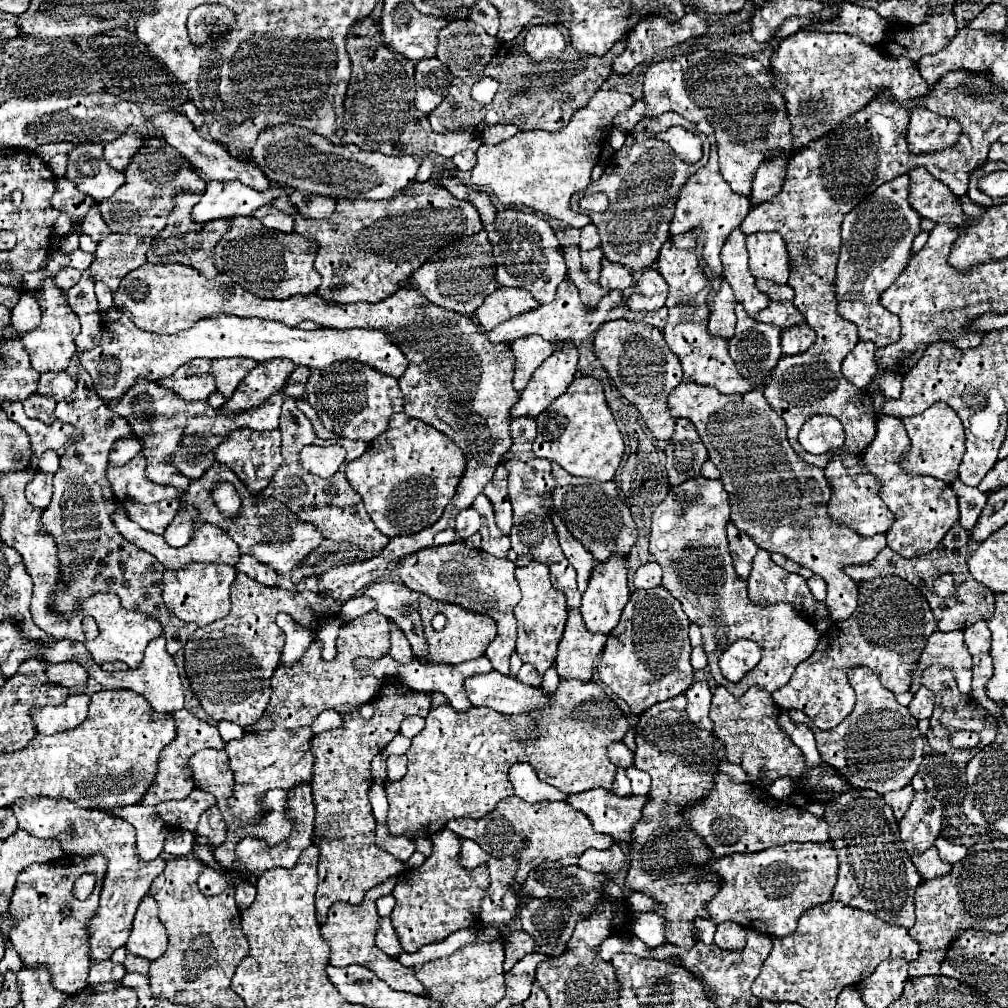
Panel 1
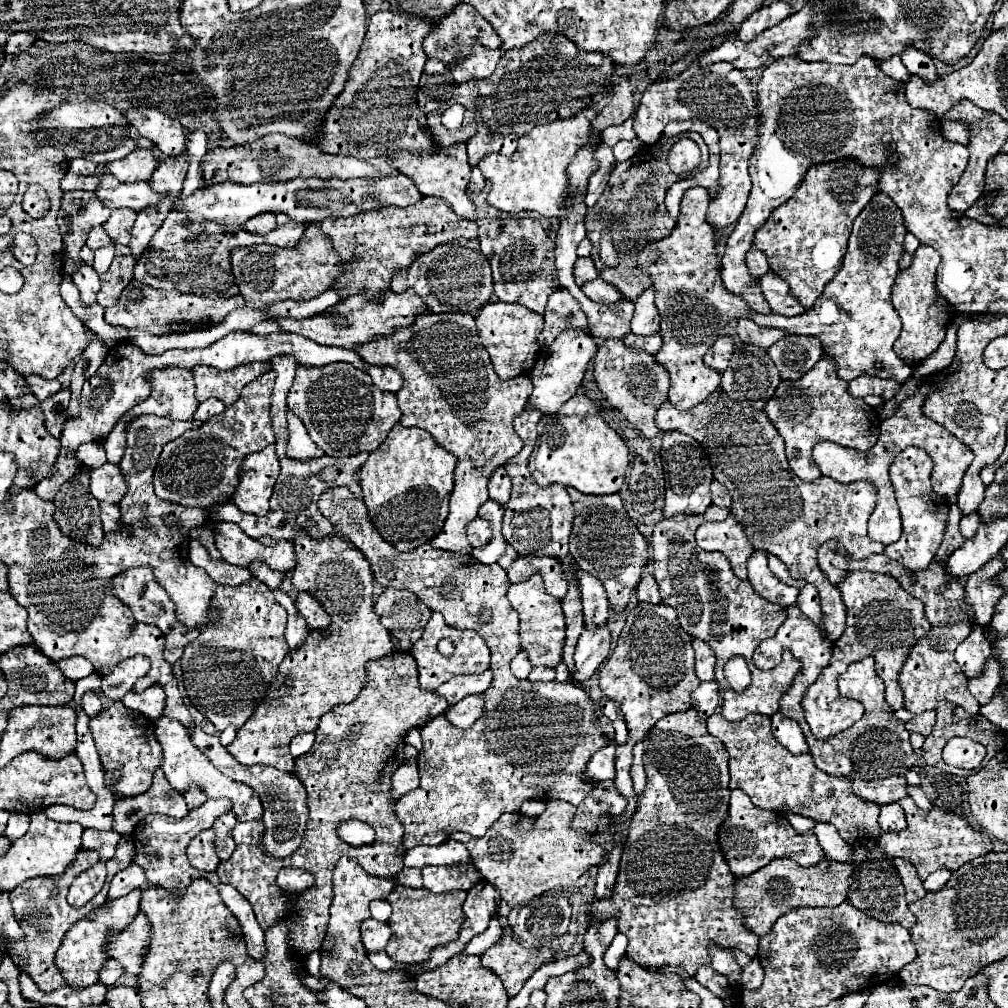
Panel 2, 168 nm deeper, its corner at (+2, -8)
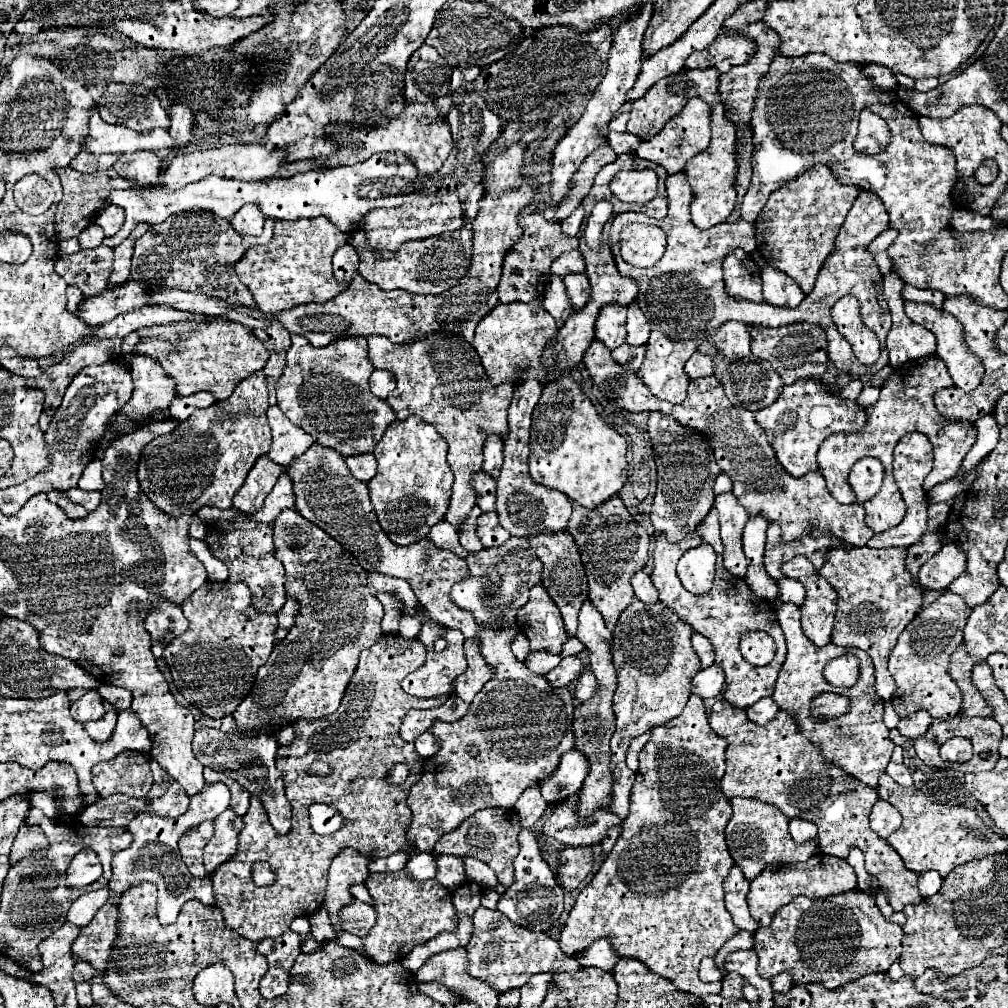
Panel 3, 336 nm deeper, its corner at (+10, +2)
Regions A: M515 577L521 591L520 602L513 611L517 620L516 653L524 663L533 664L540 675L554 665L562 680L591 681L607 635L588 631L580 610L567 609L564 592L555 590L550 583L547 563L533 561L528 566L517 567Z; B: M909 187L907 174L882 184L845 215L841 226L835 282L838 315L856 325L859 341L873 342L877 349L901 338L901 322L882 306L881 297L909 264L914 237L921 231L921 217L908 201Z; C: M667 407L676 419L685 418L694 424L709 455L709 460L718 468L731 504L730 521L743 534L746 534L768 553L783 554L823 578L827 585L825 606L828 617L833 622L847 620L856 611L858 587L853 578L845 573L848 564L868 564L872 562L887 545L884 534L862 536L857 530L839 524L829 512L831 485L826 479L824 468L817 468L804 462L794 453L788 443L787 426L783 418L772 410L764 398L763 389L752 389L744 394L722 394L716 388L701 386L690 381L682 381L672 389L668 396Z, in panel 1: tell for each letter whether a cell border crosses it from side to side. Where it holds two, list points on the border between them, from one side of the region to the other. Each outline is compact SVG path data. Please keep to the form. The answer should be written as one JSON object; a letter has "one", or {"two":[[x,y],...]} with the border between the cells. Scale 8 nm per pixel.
{"A":{"two":[[568,609],[563,632],[557,645],[554,664]]},"B":"one","C":"one"}

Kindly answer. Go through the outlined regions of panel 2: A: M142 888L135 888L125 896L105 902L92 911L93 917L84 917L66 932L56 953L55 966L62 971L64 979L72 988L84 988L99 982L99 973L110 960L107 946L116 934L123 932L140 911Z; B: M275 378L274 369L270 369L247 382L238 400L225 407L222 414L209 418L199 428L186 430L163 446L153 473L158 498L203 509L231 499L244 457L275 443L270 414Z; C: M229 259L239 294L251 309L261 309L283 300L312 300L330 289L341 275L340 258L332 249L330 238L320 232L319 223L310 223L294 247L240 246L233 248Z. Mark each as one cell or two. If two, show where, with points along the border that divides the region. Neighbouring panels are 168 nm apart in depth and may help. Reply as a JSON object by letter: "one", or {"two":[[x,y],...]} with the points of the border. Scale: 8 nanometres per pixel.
{"A":"one","B":"one","C":"one"}

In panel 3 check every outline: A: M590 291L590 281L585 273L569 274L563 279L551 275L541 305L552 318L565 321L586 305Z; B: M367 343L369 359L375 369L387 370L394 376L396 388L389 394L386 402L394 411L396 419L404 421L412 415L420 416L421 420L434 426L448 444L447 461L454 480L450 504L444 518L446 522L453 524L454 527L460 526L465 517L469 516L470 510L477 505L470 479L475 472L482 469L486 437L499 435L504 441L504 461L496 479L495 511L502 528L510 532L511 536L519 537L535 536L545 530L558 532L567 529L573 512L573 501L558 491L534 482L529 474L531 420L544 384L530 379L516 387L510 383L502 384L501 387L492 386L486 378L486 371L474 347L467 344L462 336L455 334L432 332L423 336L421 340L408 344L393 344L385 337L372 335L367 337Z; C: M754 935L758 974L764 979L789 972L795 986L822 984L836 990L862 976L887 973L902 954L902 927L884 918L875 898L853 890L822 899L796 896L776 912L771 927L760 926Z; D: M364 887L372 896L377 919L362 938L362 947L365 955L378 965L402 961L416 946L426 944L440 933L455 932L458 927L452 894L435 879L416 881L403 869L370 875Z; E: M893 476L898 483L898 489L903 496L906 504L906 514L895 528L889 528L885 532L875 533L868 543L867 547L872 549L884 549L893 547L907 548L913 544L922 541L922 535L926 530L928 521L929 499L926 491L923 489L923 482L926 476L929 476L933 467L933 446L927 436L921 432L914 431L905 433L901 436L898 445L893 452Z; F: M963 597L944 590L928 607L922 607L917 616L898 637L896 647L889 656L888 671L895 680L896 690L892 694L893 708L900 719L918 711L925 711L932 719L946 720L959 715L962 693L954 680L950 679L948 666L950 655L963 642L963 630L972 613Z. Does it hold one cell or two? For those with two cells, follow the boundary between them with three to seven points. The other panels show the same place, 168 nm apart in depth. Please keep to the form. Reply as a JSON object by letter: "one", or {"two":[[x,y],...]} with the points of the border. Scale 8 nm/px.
{"A":{"two":[[563,279],[562,282],[565,286],[566,295],[569,298],[570,305],[575,310]]},"B":{"two":[[514,387],[507,409],[508,430],[504,439]]},"C":"one","D":"one","E":"one","F":"one"}

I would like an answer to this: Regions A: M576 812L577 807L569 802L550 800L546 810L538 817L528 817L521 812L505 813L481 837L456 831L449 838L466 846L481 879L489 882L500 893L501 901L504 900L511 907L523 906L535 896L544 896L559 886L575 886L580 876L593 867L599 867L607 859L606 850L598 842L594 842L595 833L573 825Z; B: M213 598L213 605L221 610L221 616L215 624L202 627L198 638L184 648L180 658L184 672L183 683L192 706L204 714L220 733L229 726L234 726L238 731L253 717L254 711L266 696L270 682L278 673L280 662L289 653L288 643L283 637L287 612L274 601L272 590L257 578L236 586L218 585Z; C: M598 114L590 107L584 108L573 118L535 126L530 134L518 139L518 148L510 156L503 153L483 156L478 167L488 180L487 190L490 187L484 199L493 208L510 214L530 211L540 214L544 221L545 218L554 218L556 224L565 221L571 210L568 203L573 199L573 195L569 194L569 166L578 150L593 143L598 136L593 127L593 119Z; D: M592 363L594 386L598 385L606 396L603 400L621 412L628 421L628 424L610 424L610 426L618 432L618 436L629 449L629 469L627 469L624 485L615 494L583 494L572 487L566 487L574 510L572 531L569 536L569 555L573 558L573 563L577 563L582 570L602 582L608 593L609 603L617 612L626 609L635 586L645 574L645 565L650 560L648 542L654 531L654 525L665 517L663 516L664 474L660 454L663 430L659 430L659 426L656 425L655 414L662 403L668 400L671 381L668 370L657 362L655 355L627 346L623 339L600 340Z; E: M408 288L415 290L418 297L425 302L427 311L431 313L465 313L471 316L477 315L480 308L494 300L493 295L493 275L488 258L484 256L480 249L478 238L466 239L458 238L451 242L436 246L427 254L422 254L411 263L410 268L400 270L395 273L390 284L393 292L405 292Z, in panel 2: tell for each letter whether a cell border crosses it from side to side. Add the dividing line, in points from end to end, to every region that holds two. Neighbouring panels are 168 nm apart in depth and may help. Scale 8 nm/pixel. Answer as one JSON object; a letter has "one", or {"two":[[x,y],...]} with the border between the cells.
{"A":"one","B":"one","C":"one","D":{"two":[[616,494],[619,496],[627,515],[648,541]]},"E":"one"}

